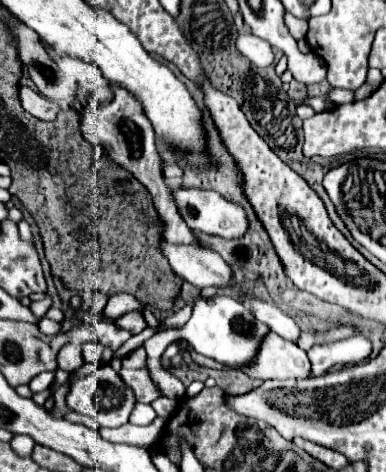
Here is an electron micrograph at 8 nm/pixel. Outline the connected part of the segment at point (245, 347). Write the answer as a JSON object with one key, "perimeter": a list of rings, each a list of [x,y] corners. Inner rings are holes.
{"perimeter":[[[220,294],[220,296],[212,296],[208,300],[198,298],[194,302],[192,318],[182,328],[163,330],[145,341],[147,368],[152,380],[154,380],[154,384],[162,390],[164,396],[180,400],[186,394],[186,388],[182,388],[182,382],[178,378],[170,376],[170,372],[161,364],[161,356],[170,342],[179,339],[188,340],[198,354],[212,356],[212,360],[220,362],[226,368],[242,370],[242,368],[248,368],[254,362],[254,358],[256,358],[258,350],[260,350],[260,344],[262,344],[262,340],[264,340],[264,336],[268,332],[270,332],[270,328],[264,322],[256,320],[254,314],[242,302],[238,302],[238,300],[230,298],[230,296]]]}

